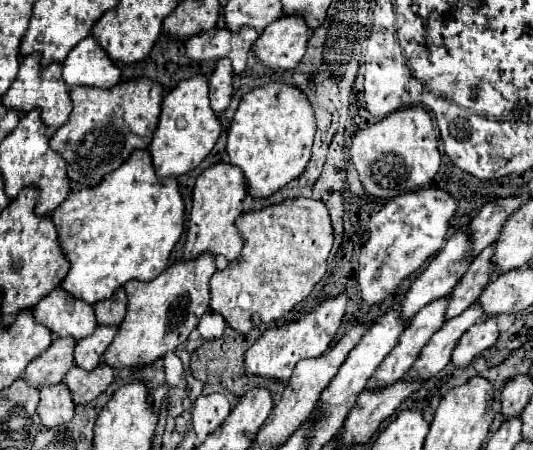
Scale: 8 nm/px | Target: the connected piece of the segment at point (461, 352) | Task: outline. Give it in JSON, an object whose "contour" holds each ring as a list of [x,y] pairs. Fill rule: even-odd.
{"contour":[[[487,317],[479,323],[475,323],[475,327],[467,329],[463,333],[463,337],[459,339],[453,355],[451,355],[451,363],[459,369],[465,369],[481,351],[489,349],[499,337],[499,329],[497,329],[497,319],[495,317]]]}

